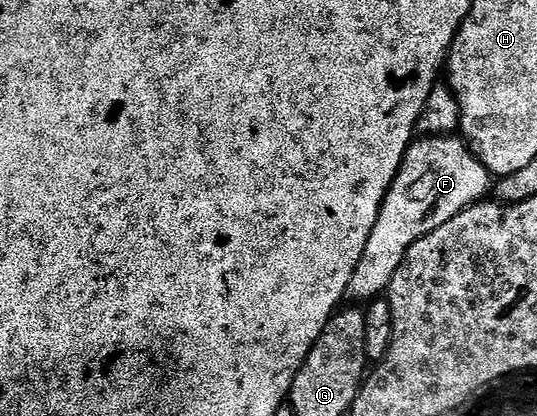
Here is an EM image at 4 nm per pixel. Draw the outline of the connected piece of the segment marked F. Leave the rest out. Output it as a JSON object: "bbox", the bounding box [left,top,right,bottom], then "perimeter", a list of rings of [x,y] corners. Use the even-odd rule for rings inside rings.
{"bbox":[347,134,491,301],"perimeter":[[[456,134],[447,135],[431,135],[428,137],[418,138],[416,141],[410,143],[405,159],[401,162],[401,172],[395,177],[395,181],[391,185],[391,189],[385,195],[383,205],[379,209],[379,217],[375,221],[375,229],[371,229],[371,237],[367,237],[367,249],[363,249],[363,257],[359,257],[359,265],[355,265],[355,273],[351,277],[351,285],[349,286],[347,295],[351,300],[365,299],[364,301],[372,301],[378,297],[384,296],[389,290],[391,285],[391,277],[395,277],[395,269],[399,269],[399,265],[403,265],[403,257],[407,257],[407,249],[411,249],[411,245],[415,245],[415,241],[419,241],[423,237],[427,237],[427,233],[431,233],[435,229],[439,229],[439,225],[447,225],[447,221],[451,221],[451,217],[455,217],[466,207],[473,206],[474,203],[482,202],[486,198],[485,195],[490,194],[491,176],[489,170],[486,169],[481,162],[477,159],[477,154],[473,148],[465,142],[464,138],[458,137]]]}

